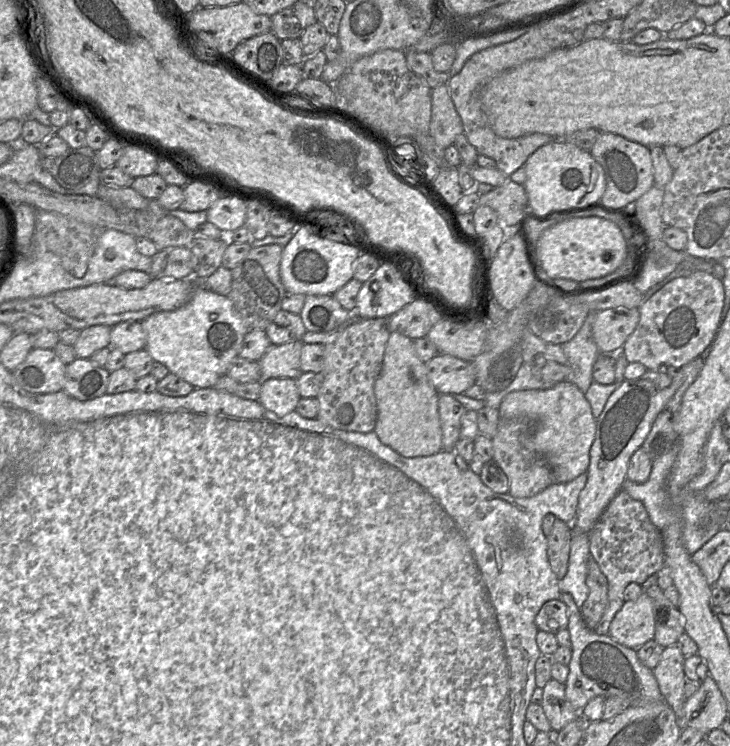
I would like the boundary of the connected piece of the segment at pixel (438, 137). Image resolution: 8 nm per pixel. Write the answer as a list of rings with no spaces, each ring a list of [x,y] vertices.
[[[446,84],[431,90],[432,108],[429,134],[436,144],[446,149],[463,133],[463,125]]]

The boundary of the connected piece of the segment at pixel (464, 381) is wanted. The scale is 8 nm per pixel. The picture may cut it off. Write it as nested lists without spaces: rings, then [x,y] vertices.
[[[438,353],[425,364],[428,379],[439,394],[463,394],[476,383],[471,362]]]

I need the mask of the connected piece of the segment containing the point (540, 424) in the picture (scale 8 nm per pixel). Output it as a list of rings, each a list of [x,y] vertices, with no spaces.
[[[562,381],[548,389],[513,391],[503,398],[498,411],[501,419],[529,417],[533,420],[530,447],[551,467],[554,483],[567,483],[587,472],[596,419],[584,393],[576,385]]]

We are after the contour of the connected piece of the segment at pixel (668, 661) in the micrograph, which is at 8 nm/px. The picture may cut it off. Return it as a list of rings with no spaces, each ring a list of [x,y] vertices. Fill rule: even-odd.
[[[676,645],[668,646],[664,648],[659,663],[653,669],[663,700],[678,713],[679,719],[686,700],[684,660],[684,655]]]

